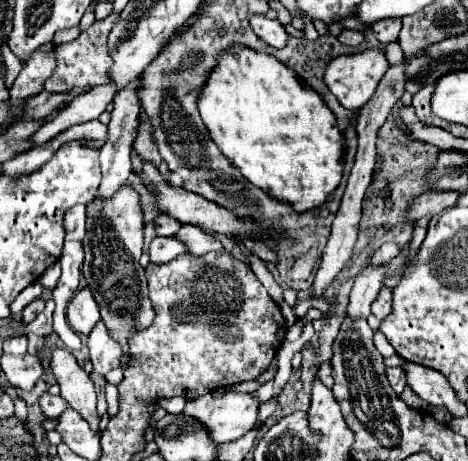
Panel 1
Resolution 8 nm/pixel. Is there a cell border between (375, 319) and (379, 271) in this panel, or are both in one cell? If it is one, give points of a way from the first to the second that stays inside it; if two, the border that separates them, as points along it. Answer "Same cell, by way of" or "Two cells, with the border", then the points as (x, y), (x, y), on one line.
Two cells, with the border (367, 318), (370, 316), (372, 303), (378, 298), (379, 292), (382, 290), (382, 287), (385, 286)

